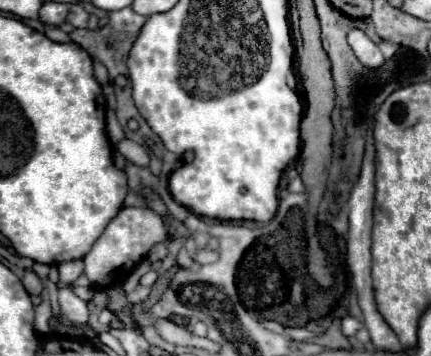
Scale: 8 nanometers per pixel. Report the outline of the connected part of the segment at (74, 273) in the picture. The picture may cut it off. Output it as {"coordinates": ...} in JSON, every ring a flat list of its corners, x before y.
{"coordinates":[[77,259,77,261,65,261,59,265,59,279,63,283,73,283,79,275,83,273,83,261]]}

